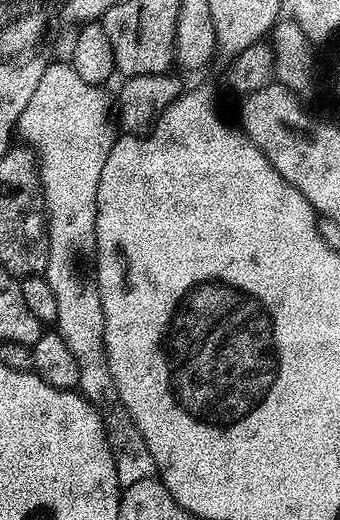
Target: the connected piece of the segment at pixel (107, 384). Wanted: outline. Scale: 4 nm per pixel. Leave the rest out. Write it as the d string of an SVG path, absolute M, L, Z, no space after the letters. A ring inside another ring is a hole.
M65 27L53 41L53 53L65 63L46 64L39 84L35 87L27 106L17 120L18 138L37 155L37 167L41 175L41 190L45 196L45 212L49 226L49 262L43 276L55 291L59 315L55 331L71 347L71 355L79 363L77 389L99 411L105 424L111 455L115 459L115 471L122 487L139 483L157 472L157 465L139 435L139 427L127 415L127 407L115 391L115 379L111 379L111 367L107 367L107 351L103 335L103 303L96 288L81 282L77 274L77 252L94 244L97 231L97 192L99 175L117 133L113 124L113 99L102 86L83 82L74 71L72 62L83 41L76 28Z

